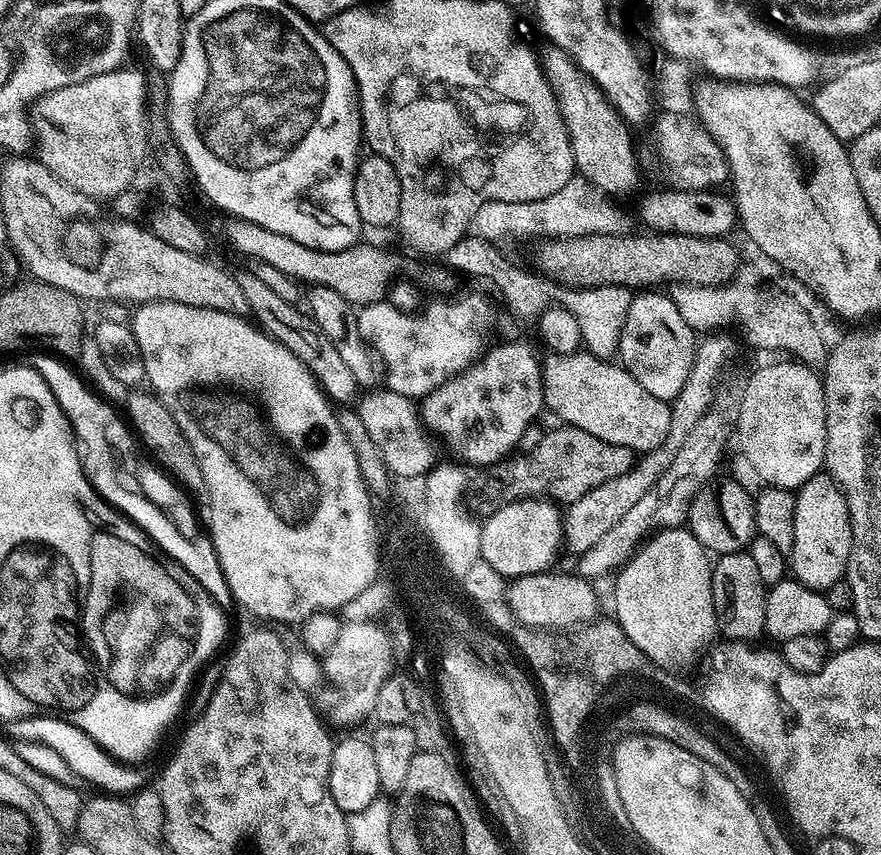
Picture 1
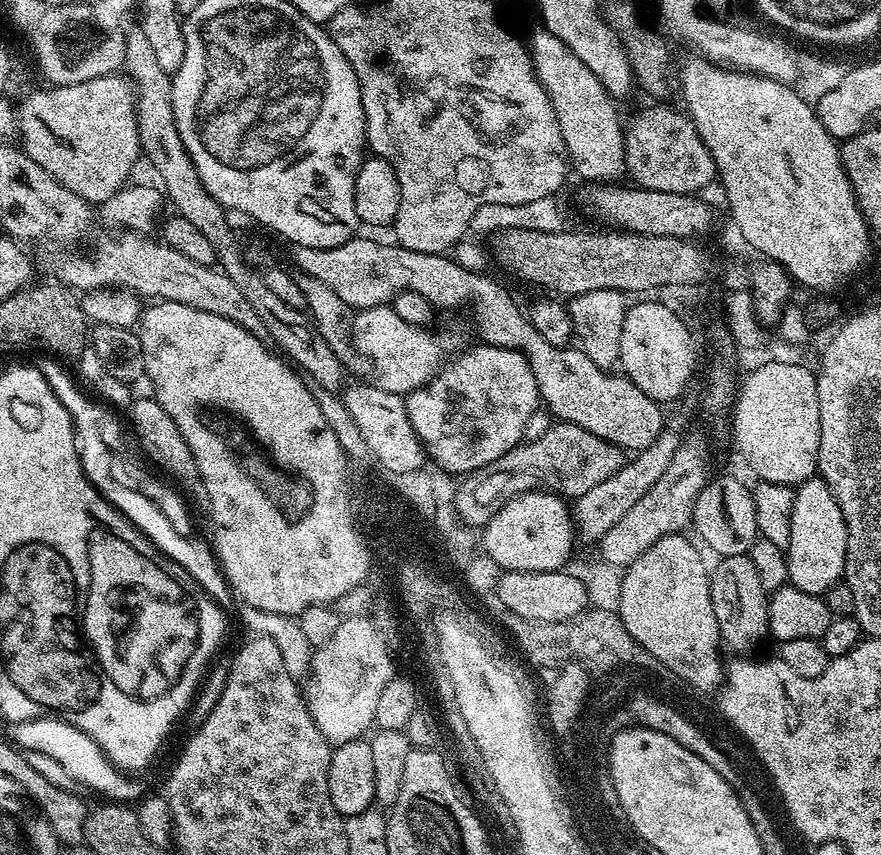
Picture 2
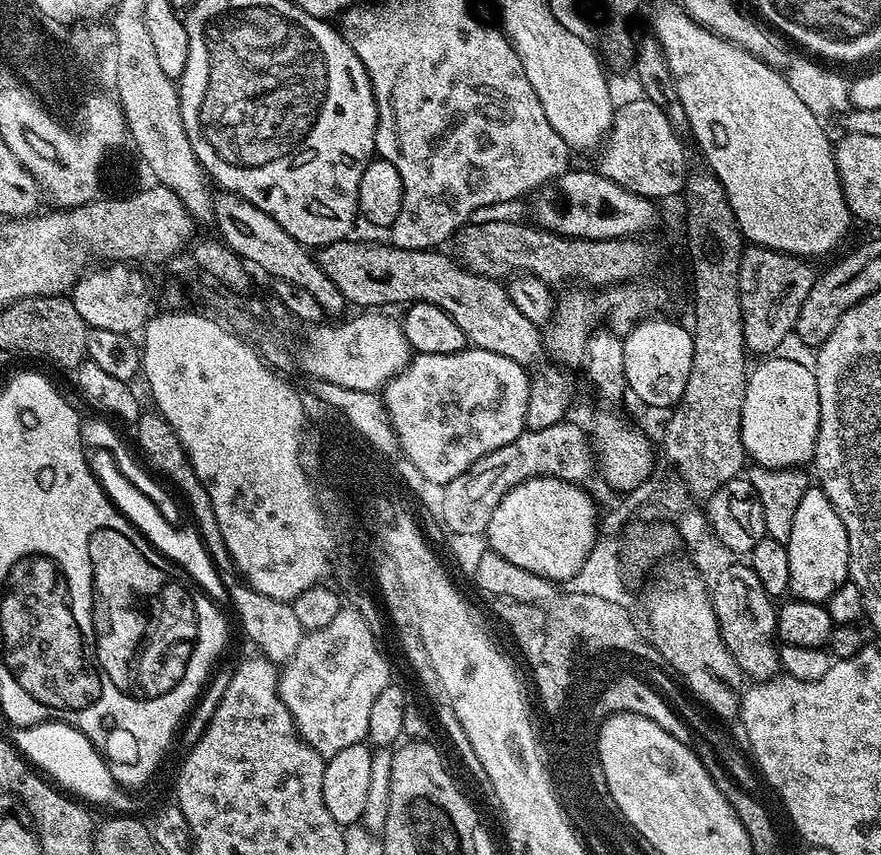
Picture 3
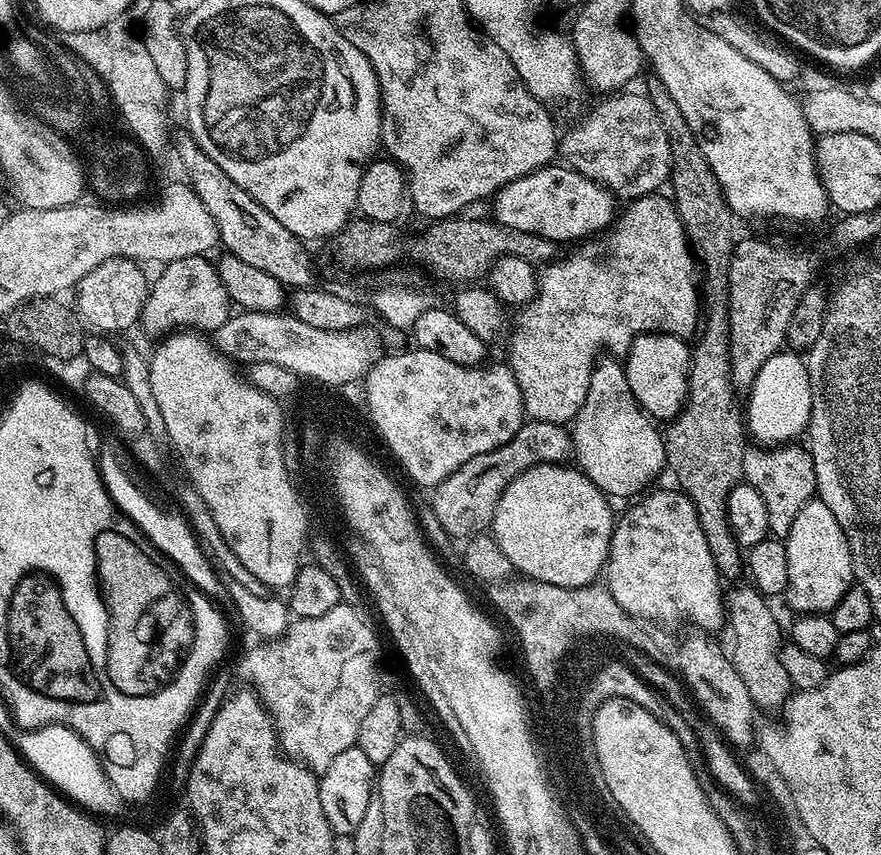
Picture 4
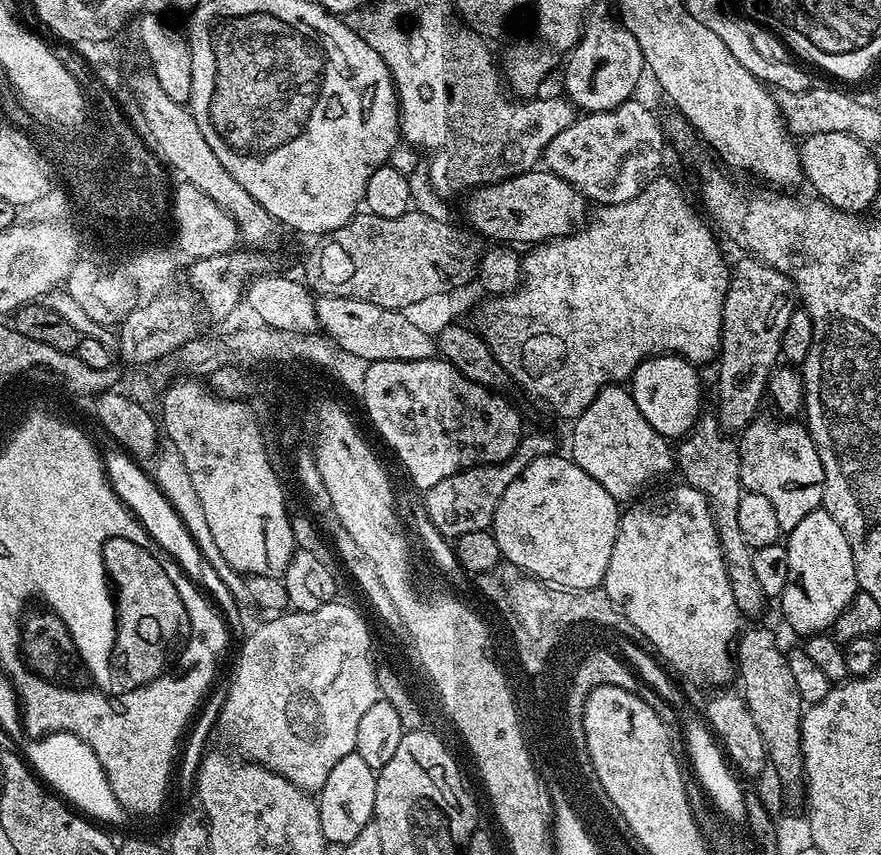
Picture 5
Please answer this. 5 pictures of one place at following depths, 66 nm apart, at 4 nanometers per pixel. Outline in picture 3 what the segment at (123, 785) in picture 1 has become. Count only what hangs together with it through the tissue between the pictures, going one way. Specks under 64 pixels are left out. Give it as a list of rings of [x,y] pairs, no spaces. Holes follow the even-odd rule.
[[[49,721],[28,728],[15,727],[12,732],[10,739],[21,755],[73,797],[89,805],[112,804],[112,810],[122,814],[137,811],[138,800],[134,797],[136,795],[118,784],[110,774],[106,759],[81,731],[66,723]]]

